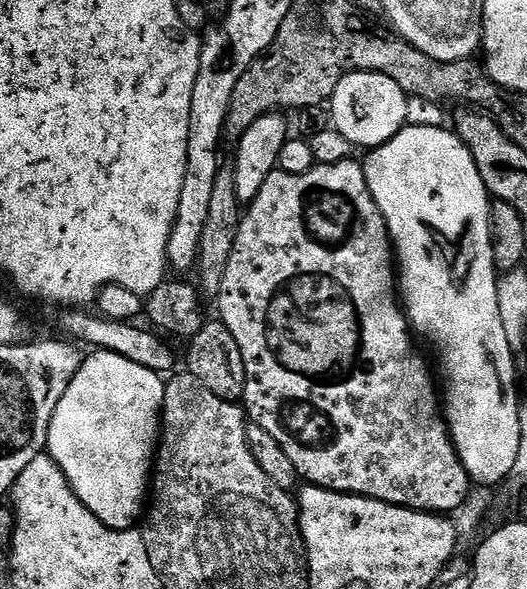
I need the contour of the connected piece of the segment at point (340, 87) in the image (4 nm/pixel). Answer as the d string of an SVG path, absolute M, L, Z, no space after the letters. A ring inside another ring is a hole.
M347 74L337 84L329 100L330 125L349 140L352 147L386 146L400 133L407 122L408 95L384 74Z

